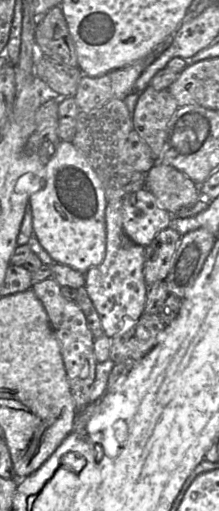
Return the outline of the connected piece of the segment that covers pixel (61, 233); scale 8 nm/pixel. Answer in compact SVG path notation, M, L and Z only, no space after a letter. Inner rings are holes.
M61 140L42 170L35 174L44 178L43 187L29 197L32 209L33 234L55 263L67 265L83 274L102 263L106 254L105 210L107 199L98 175L87 158L72 143Z

